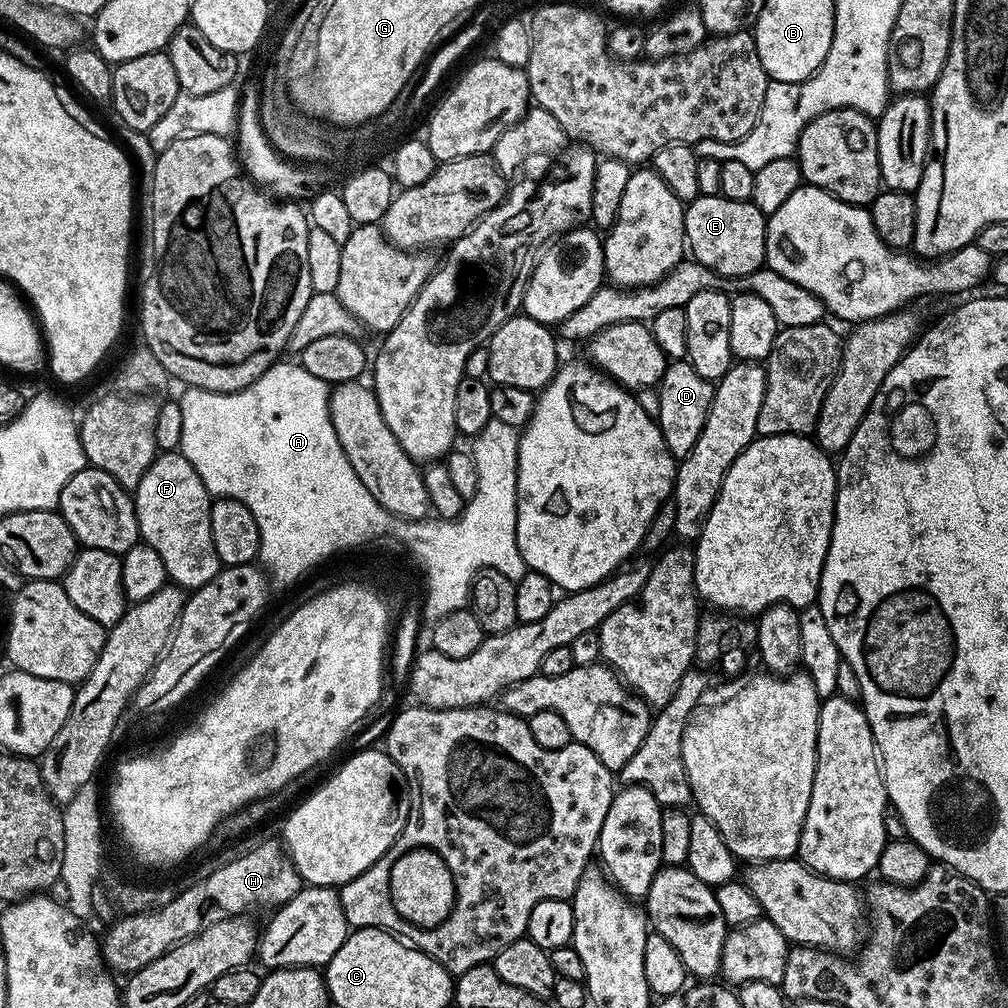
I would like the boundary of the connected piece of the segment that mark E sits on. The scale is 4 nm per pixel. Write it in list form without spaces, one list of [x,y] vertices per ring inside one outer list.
[[[699,195],[687,201],[684,210],[684,238],[691,259],[720,276],[739,278],[765,267],[767,229],[766,214],[751,200]]]

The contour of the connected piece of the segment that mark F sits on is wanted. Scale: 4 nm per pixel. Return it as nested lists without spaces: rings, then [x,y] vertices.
[[[160,452],[156,461],[142,474],[138,486],[134,490],[136,502],[136,517],[140,527],[140,538],[149,544],[158,558],[162,558],[162,566],[166,566],[169,581],[175,587],[185,590],[195,590],[206,586],[221,570],[218,550],[214,550],[214,534],[210,534],[210,510],[213,497],[209,496],[202,478],[198,478],[198,470],[190,466],[183,452]]]

